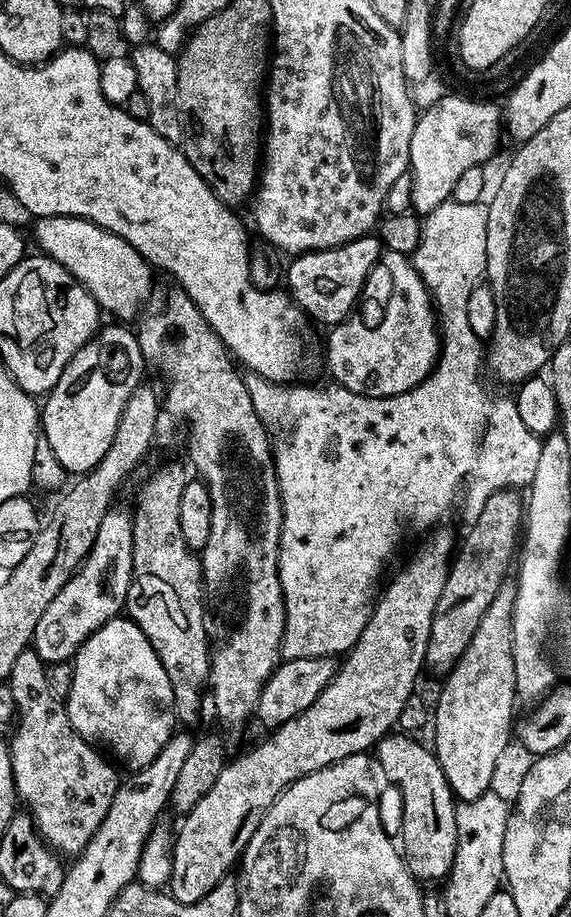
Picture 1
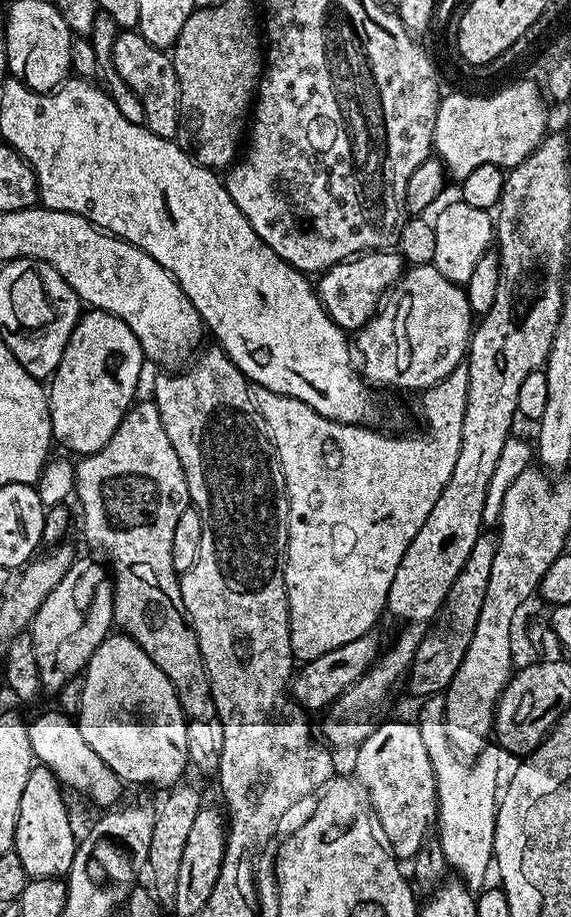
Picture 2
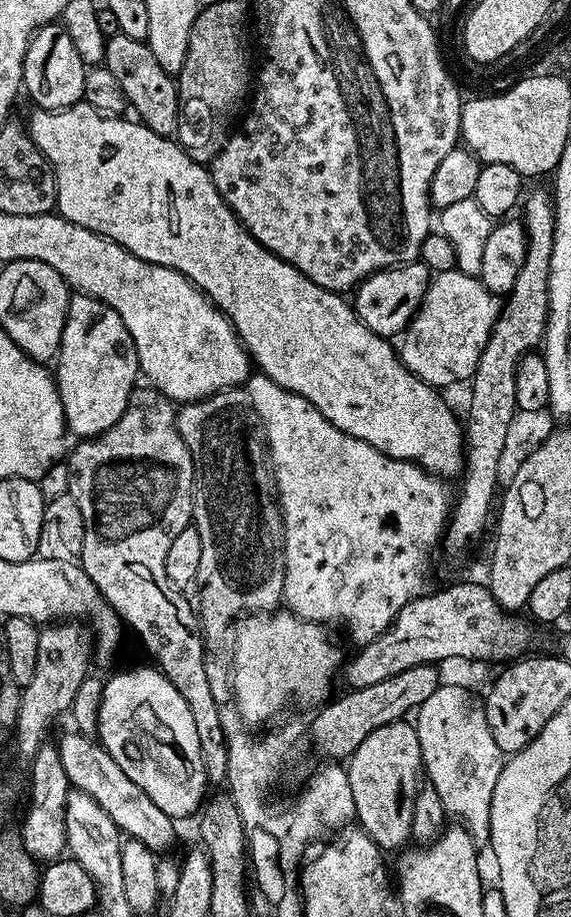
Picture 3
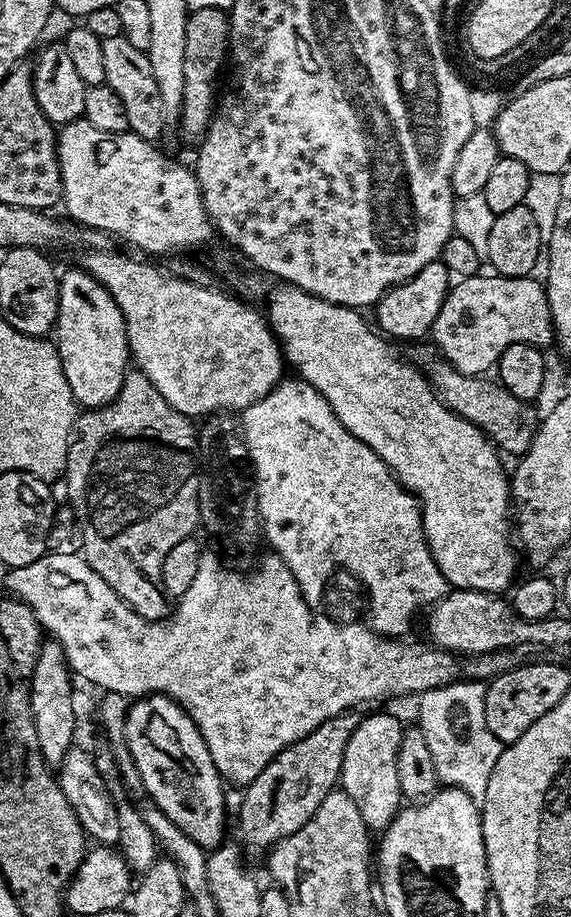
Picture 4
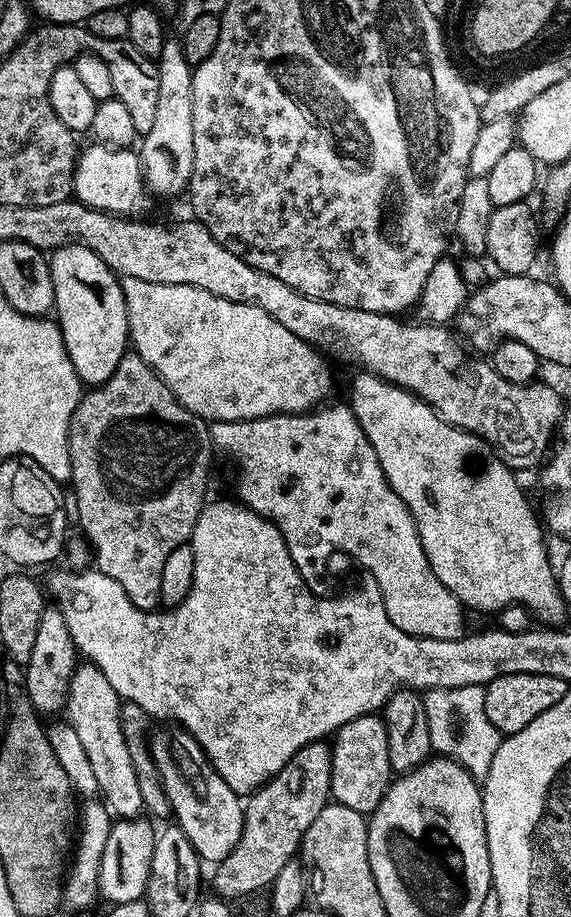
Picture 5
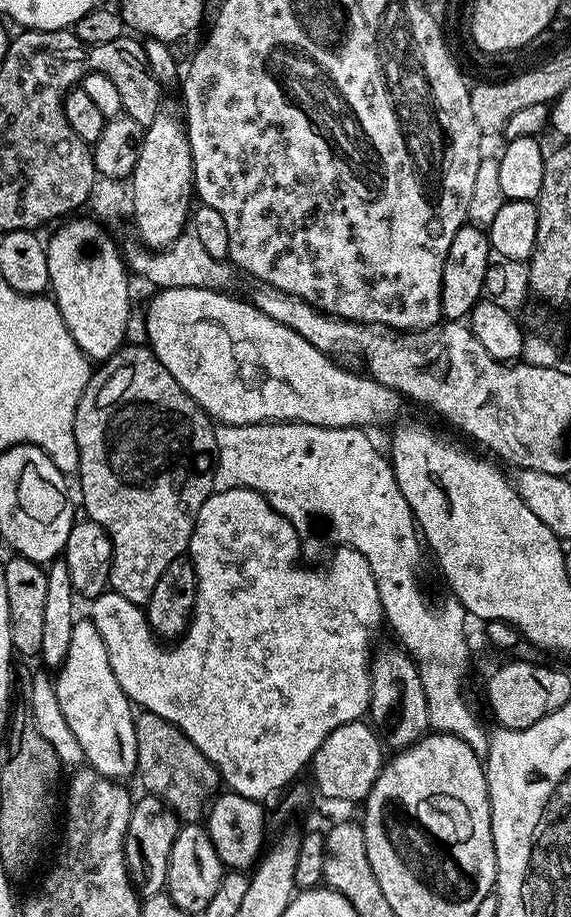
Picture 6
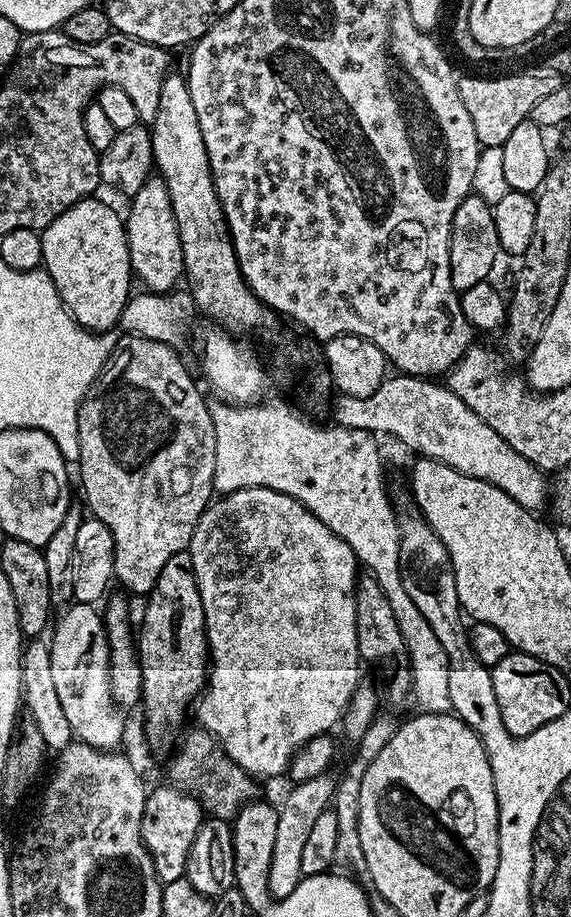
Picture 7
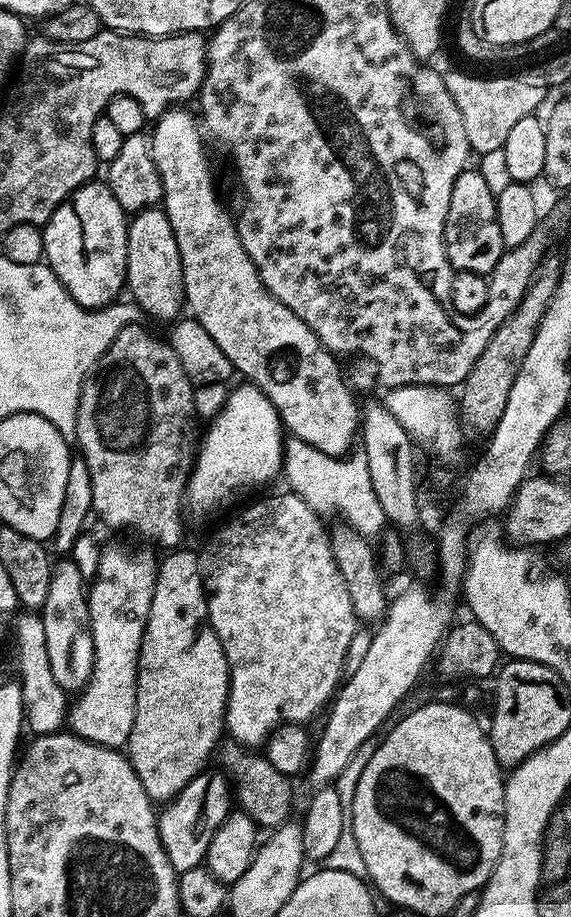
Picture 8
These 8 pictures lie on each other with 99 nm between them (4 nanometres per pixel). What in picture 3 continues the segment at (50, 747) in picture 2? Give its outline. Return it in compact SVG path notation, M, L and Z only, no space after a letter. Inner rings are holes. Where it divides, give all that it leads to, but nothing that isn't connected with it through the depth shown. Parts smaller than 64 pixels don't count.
M69 730L61 740L58 740L62 770L66 770L69 785L77 792L84 792L91 800L98 802L106 814L118 825L125 837L140 840L151 848L153 853L160 854L163 848L172 844L176 836L173 817L168 816L146 795L142 789L126 774L122 774L122 766L110 758L110 754L91 735Z

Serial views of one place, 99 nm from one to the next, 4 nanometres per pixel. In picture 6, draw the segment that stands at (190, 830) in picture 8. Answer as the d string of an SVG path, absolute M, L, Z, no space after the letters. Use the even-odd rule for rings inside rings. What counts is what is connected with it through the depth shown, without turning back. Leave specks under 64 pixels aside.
M144 794L141 797L141 800L137 799L132 806L130 826L126 830L126 838L124 839L124 857L128 863L128 875L137 893L141 897L147 898L161 895L165 891L168 883L168 867L172 861L174 838L180 832L182 824L176 813L171 808L165 808L164 803L156 796Z

